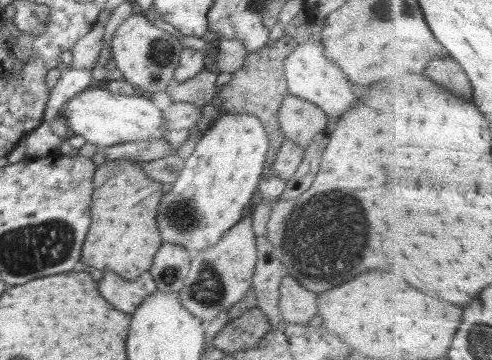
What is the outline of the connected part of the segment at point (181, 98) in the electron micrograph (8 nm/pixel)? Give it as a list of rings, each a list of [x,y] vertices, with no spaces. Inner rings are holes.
[[[203,70],[185,82],[172,82],[166,92],[171,97],[171,103],[187,102],[202,108],[213,98],[218,98],[217,77],[215,72]]]

